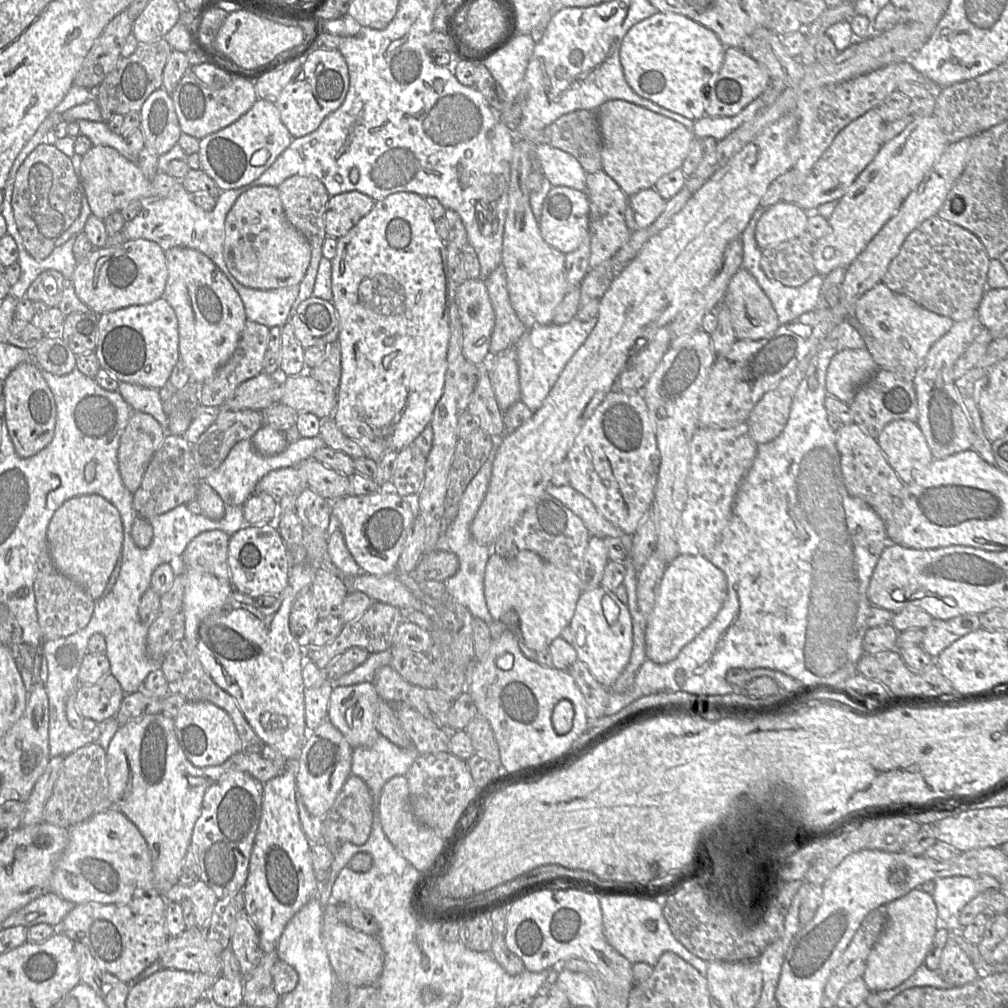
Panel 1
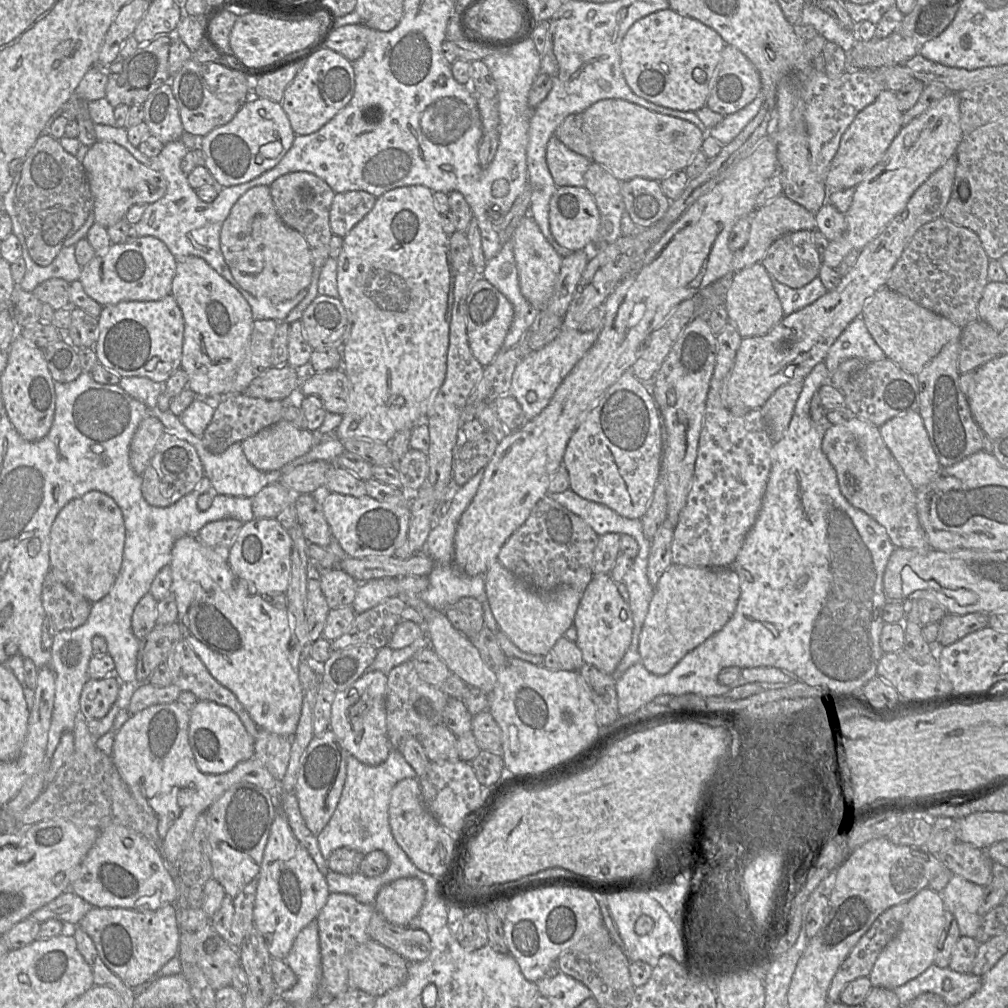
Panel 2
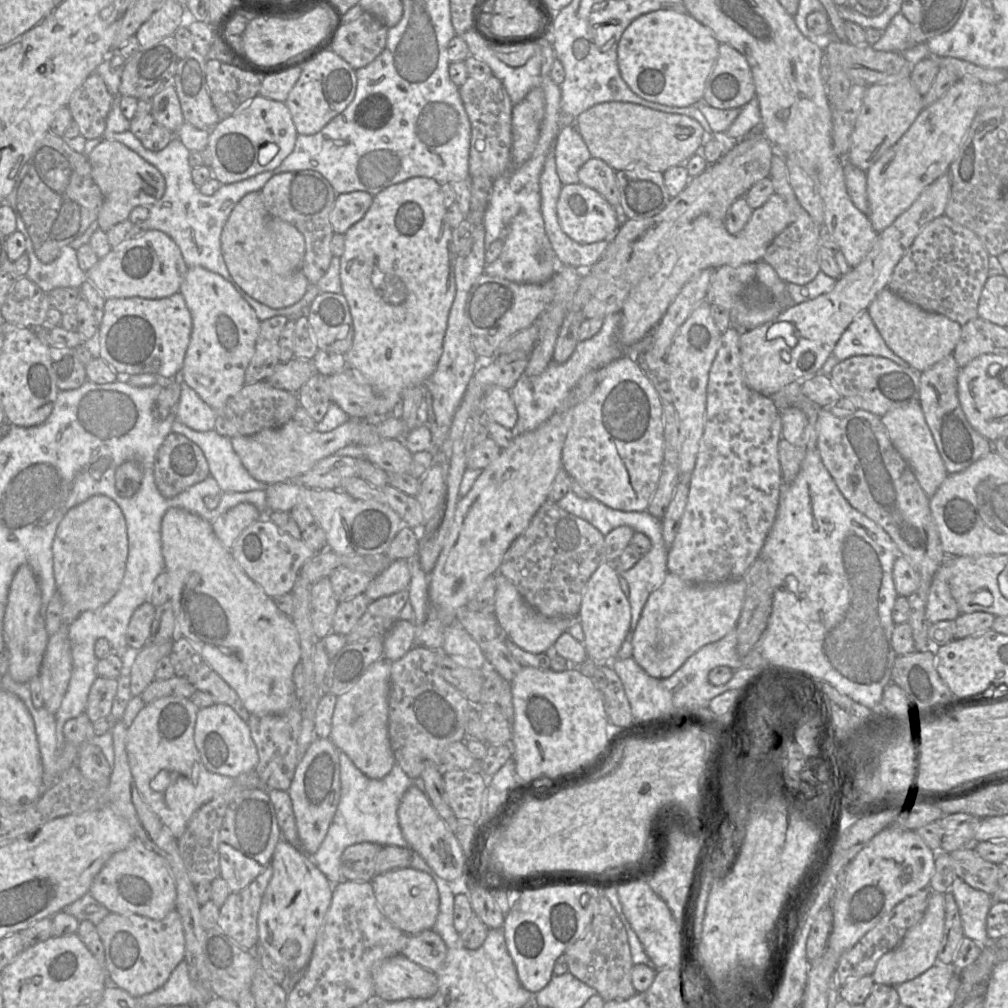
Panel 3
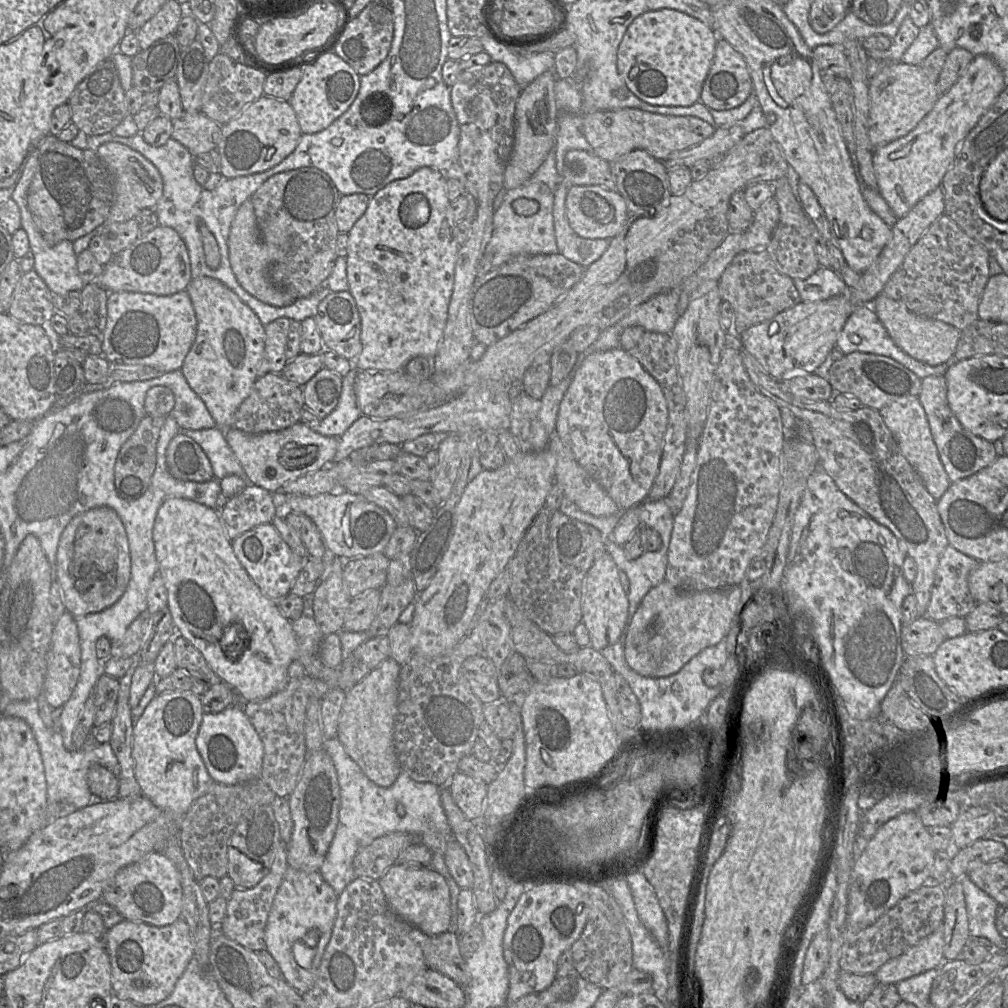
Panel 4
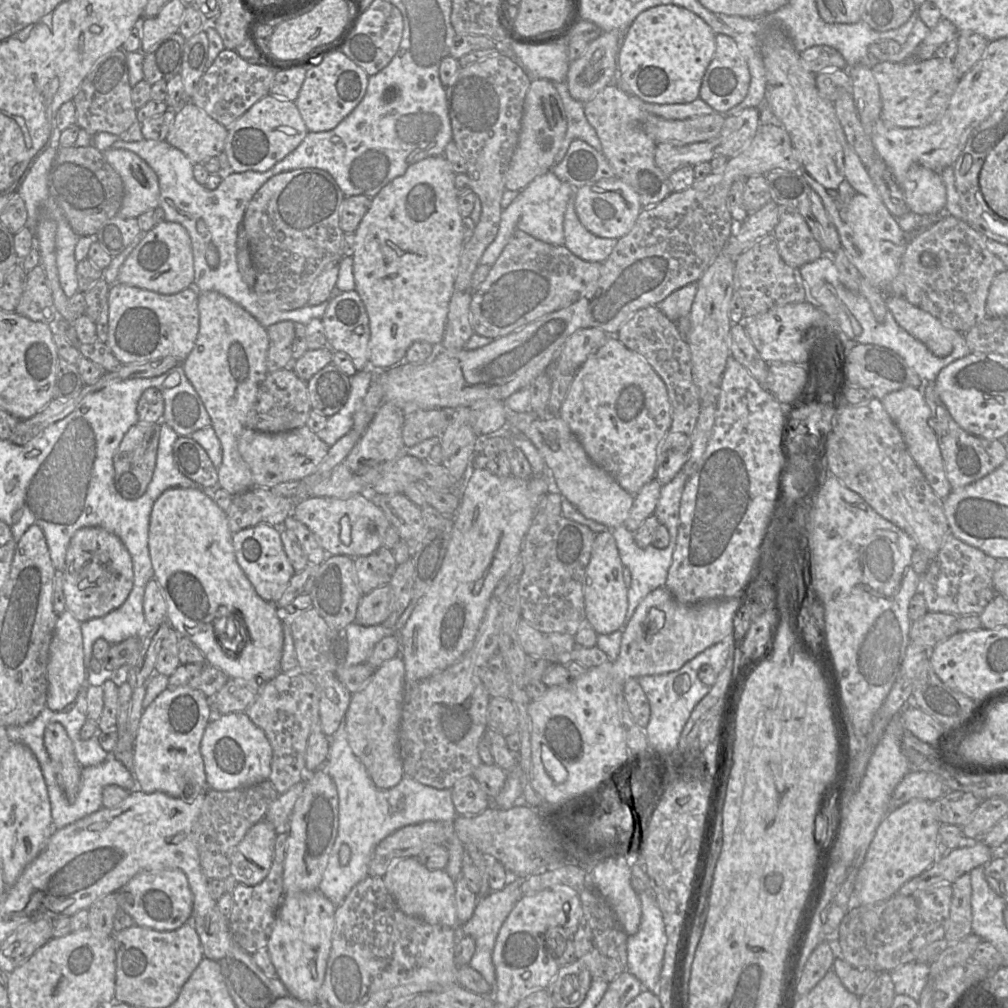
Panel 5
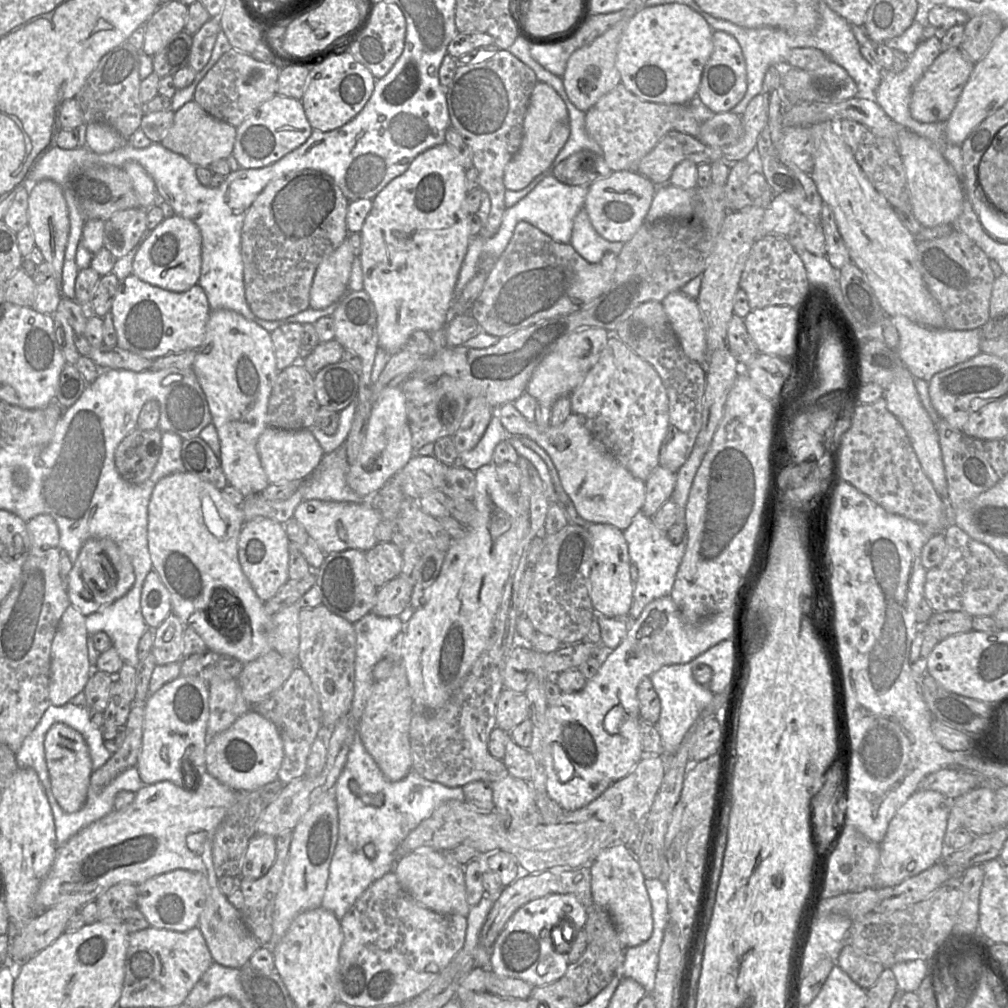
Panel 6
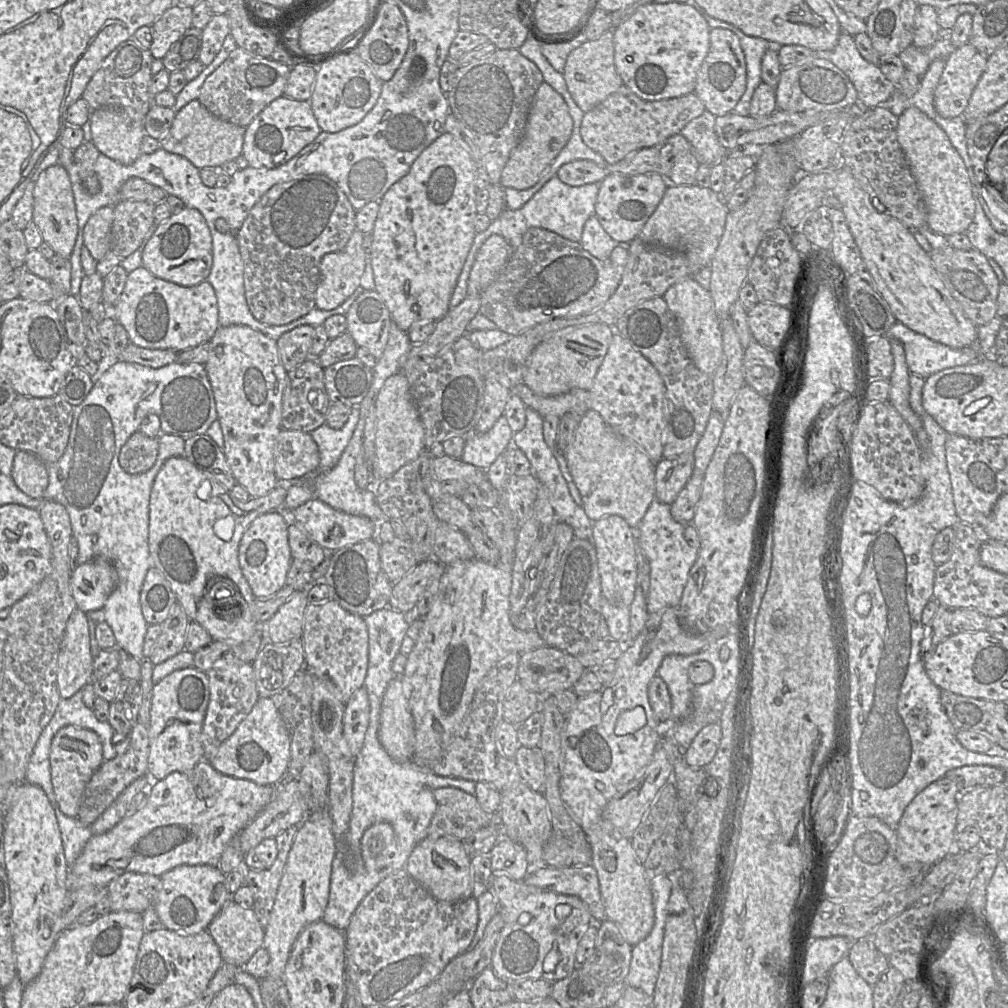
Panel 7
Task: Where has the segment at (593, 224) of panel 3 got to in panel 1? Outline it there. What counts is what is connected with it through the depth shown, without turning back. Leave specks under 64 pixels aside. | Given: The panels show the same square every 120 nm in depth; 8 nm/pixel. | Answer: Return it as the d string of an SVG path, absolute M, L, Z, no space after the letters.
M552 186L542 207L539 228L544 240L563 254L576 250L590 233L589 201L585 191L565 186Z

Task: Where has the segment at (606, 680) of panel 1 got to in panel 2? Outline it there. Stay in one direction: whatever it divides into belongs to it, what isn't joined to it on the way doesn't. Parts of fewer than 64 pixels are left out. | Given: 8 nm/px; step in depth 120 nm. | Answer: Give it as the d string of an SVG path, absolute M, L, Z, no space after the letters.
M610 574L593 576L582 593L574 617L574 626L577 632L576 644L582 652L584 663L612 675L630 646L633 617L629 604L620 595L617 583Z

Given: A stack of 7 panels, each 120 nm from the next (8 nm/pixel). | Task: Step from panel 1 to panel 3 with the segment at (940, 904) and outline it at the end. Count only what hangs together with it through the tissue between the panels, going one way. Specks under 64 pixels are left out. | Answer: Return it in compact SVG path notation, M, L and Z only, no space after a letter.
M957 876L950 891L959 909L964 936L975 941L981 948L990 945L986 918L993 904L991 895L971 887Z

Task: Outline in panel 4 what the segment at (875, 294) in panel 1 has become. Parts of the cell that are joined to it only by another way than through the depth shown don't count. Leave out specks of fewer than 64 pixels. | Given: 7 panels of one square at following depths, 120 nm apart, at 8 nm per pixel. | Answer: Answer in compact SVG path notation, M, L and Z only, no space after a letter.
M880 293L870 305L894 343L905 353L925 364L935 366L954 359L961 330L955 326L911 312L903 303Z

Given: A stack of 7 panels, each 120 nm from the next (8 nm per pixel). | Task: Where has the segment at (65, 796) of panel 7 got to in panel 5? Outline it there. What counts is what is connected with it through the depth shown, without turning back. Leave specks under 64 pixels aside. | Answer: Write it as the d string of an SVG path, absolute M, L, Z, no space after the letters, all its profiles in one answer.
M51 722L45 727L44 745L66 799L74 801L79 791L82 767L75 757L72 741L60 723Z

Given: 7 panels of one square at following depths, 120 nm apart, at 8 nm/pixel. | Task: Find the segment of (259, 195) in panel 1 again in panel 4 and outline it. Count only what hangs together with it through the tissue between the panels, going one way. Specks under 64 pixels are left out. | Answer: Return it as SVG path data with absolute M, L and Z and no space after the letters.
M247 199L238 208L232 222L228 237L229 260L239 284L258 300L275 306L285 307L292 304L294 299L285 290L277 287L270 278L270 269L287 257L287 253L275 245L265 243L259 233L254 206Z

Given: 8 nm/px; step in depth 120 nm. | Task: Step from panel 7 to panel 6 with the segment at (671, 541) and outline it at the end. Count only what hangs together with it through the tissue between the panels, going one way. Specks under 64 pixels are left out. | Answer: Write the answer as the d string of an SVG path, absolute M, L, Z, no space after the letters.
M640 510L633 518L630 526L623 531L628 544L629 557L638 569L638 578L634 583L633 601L628 615L629 624L636 620L644 607L651 601L671 594L676 574L685 554L687 537L679 545L673 544L663 531L655 526L652 517L646 516Z

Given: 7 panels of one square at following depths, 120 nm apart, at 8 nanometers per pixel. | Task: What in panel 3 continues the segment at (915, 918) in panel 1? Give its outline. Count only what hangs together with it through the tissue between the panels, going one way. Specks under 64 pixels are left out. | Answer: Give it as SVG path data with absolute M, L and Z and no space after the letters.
M932 891L922 920L908 929L900 944L884 954L872 974L874 983L897 986L912 980L932 967L938 958L945 926L944 893Z

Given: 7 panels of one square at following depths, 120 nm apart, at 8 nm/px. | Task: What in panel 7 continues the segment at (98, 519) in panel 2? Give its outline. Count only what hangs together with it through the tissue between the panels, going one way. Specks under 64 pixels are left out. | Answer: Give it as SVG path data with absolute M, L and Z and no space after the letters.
M100 556L78 564L70 576L73 598L78 609L85 613L101 610L117 583L116 569Z

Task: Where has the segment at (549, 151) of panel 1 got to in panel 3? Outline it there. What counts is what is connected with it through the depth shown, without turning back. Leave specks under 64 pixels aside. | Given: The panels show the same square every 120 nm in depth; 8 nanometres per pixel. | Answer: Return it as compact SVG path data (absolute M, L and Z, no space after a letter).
M575 124L561 128L553 143L553 153L561 183L578 184L578 171L591 158L591 154Z

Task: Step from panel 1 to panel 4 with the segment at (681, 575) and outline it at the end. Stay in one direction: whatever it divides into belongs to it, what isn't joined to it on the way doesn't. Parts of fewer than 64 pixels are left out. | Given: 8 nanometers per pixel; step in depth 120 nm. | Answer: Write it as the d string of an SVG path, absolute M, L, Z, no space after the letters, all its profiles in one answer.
M664 580L649 590L637 608L624 641L627 664L639 675L669 677L694 656L725 639L735 621L741 598L739 586L714 591L681 591Z

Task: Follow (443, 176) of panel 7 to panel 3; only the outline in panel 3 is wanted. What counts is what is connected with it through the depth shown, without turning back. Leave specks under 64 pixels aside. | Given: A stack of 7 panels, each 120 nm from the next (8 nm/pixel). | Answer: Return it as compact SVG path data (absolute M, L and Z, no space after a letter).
M414 177L386 188L374 196L365 216L344 237L340 279L354 327L352 345L345 354L348 368L370 384L376 395L401 395L408 387L424 384L435 372L456 294L457 255L453 251L452 228L447 222L440 183L432 178Z

